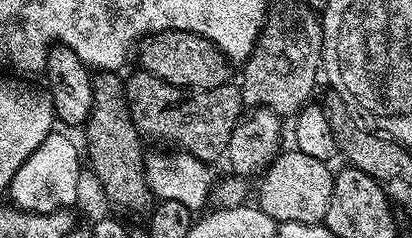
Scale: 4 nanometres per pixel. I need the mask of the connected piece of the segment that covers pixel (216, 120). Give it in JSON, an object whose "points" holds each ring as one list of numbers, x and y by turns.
{"points":[[137,69,134,72,133,76,128,76,125,79,125,96,127,97,127,105,131,109,131,117,138,131,146,140,166,139,167,142,174,143,174,148,194,155,208,165,215,164,214,162,220,155,222,158,228,152,231,133,237,122,243,118,240,86,228,82,224,83,222,87,206,91,186,91,184,87,171,85,146,71]]}

